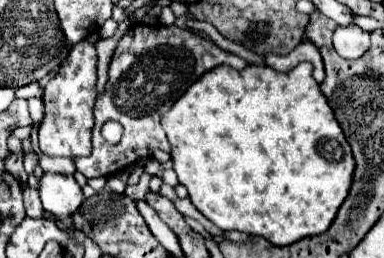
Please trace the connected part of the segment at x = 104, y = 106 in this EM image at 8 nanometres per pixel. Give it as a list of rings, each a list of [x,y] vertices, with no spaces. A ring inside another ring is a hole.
[[[161,24],[131,26],[113,54],[107,90],[97,98],[95,104],[93,152],[85,158],[75,158],[77,172],[85,174],[87,178],[113,176],[117,172],[123,172],[127,166],[149,158],[151,152],[157,148],[163,152],[171,152],[167,136],[159,124],[159,116],[169,112],[175,100],[181,98],[187,88],[203,76],[203,72],[213,70],[221,64],[237,70],[247,66],[245,60],[221,50],[211,40],[205,40],[189,30]],[[109,120],[115,120],[123,126],[123,136],[119,144],[109,144],[101,136],[101,126]]]

